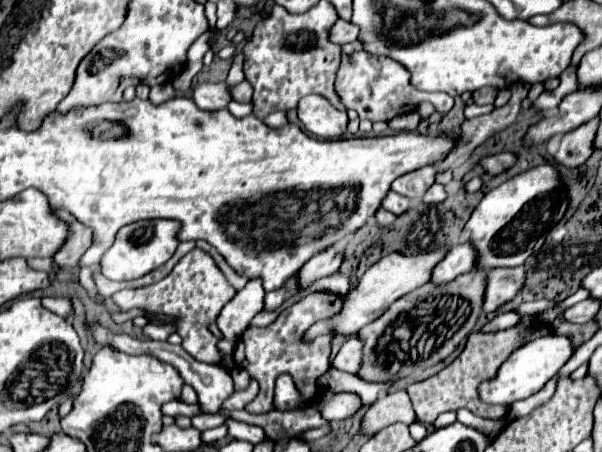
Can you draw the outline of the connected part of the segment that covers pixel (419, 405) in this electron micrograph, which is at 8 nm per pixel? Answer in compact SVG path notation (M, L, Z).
M518 324L516 328L506 328L506 330L498 330L498 332L474 332L468 336L468 344L464 348L464 352L450 364L446 366L444 370L440 370L436 376L428 378L428 380L422 380L422 382L416 382L416 384L410 384L406 388L412 404L414 404L414 412L418 416L418 420L422 424L432 424L438 414L442 412L450 412L450 410L460 410L460 408L468 408L472 414L480 416L480 418L504 418L508 414L508 406L502 406L502 404L484 404L478 396L478 386L480 382L486 382L486 380L492 380L500 368L500 364L514 352L518 350L520 346L536 340L536 338L542 338L542 336L548 336L552 334L550 330L550 324L546 326L540 326L540 324L534 324L530 328Z

